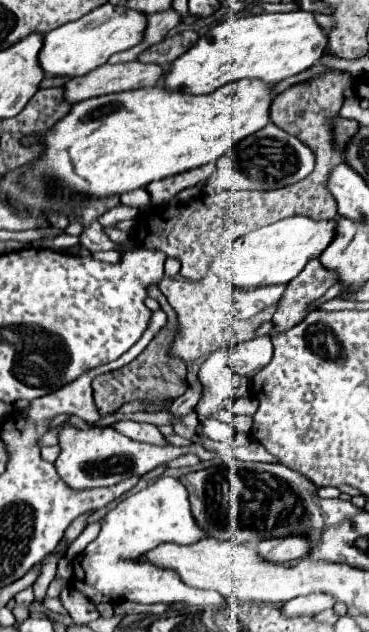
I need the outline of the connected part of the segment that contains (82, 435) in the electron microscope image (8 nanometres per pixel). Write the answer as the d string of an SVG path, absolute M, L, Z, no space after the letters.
M64 426L59 434L59 446L61 454L55 460L55 468L61 474L61 478L71 486L71 488L93 488L93 486L113 486L133 474L147 474L159 464L167 464L173 458L185 454L185 452L195 452L201 460L211 460L215 454L207 452L199 442L193 442L187 448L179 446L153 446L153 444L143 444L135 442L113 428L91 428L91 430L79 430L73 426Z

